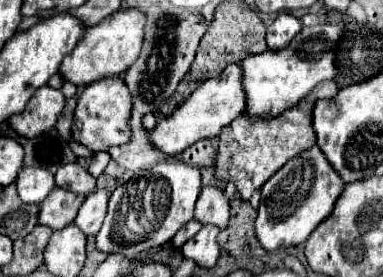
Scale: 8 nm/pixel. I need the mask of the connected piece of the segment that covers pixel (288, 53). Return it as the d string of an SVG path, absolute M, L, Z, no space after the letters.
M320 21L314 27L302 27L300 35L292 39L292 43L284 49L266 49L264 53L256 53L242 59L242 89L246 93L244 113L248 117L274 119L282 111L294 107L300 99L304 99L314 89L314 85L326 79L334 79L334 47L338 45L344 27L346 23L330 25L326 21Z

